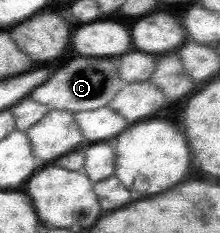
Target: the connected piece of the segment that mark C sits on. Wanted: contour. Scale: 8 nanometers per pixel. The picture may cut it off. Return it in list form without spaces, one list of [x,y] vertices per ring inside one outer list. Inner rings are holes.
[[[75,57],[67,61],[61,69],[57,69],[55,75],[49,75],[40,86],[31,91],[29,97],[50,110],[77,113],[94,110],[109,103],[122,84],[121,78],[117,76],[117,66],[109,59]]]

